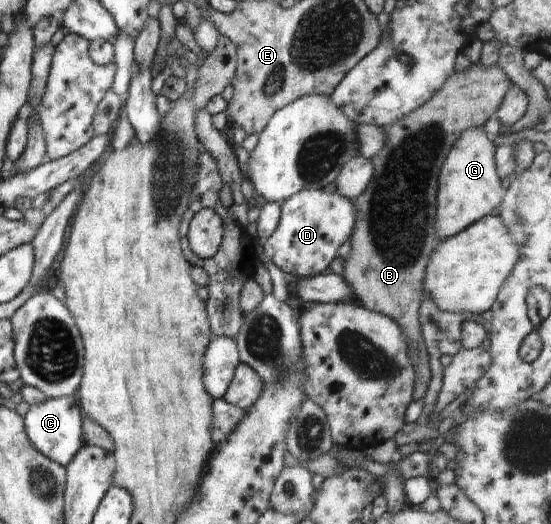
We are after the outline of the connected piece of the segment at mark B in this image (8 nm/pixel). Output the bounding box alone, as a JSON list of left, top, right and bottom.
[341,62,511,400]

